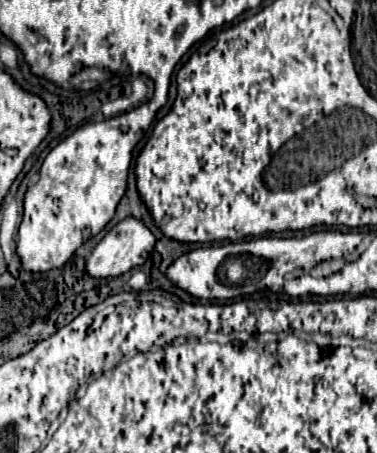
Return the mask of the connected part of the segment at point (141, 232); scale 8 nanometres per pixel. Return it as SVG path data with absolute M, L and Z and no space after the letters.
M124 218L122 222L118 222L94 248L94 252L90 254L90 258L86 260L86 272L94 278L108 278L108 276L120 276L136 266L142 266L150 252L154 250L156 244L156 236L150 232L150 228L138 220L138 218Z

